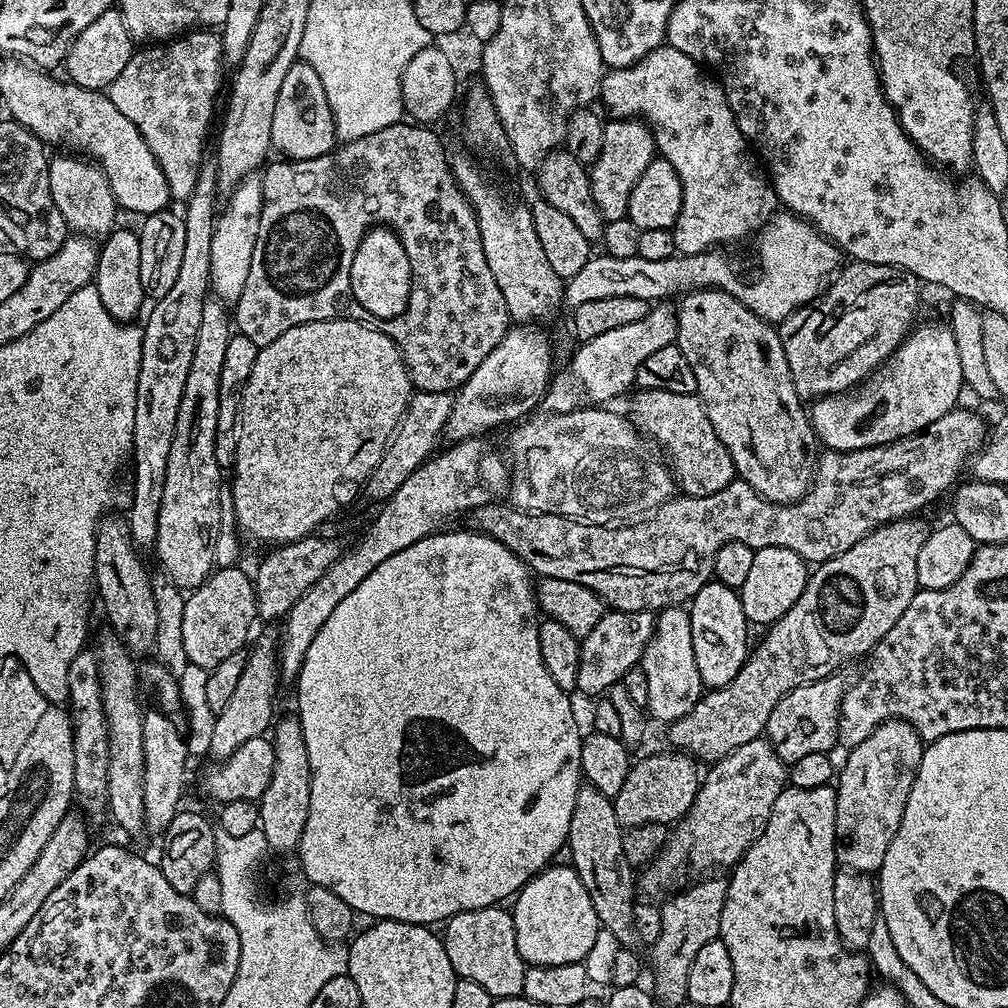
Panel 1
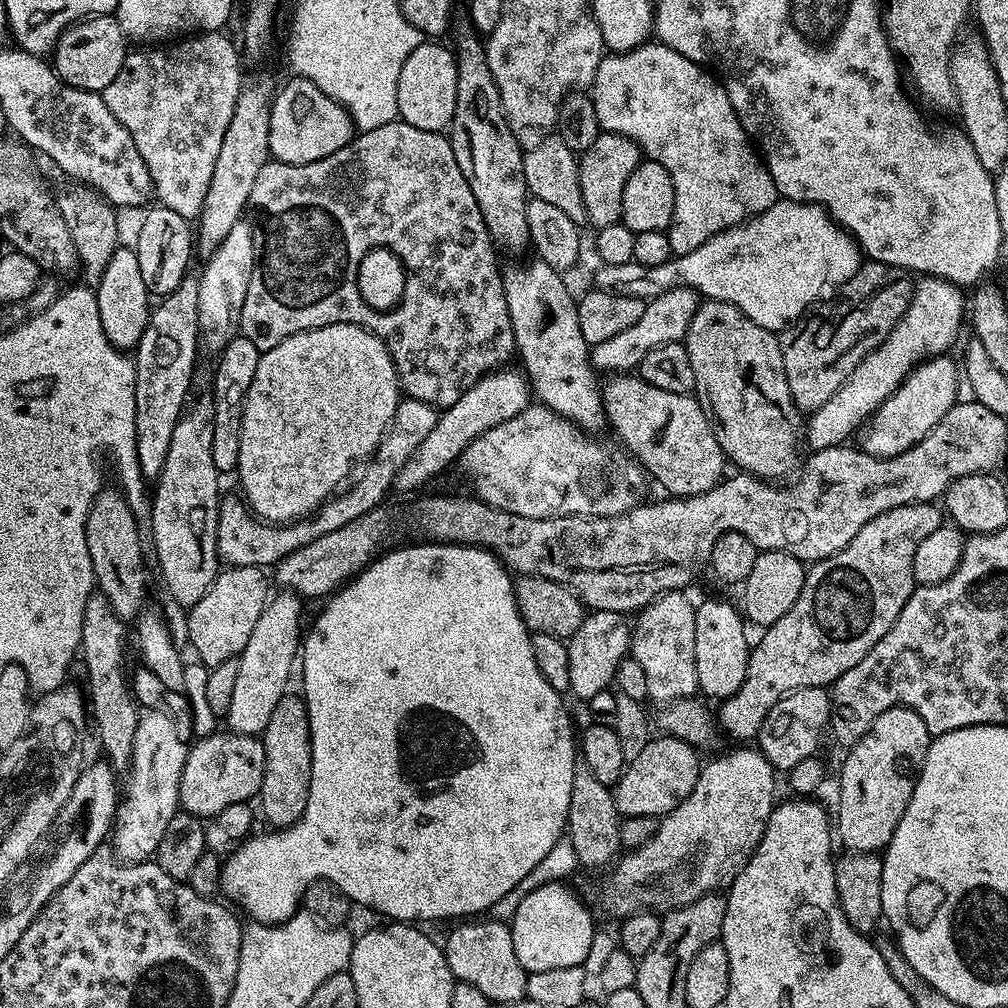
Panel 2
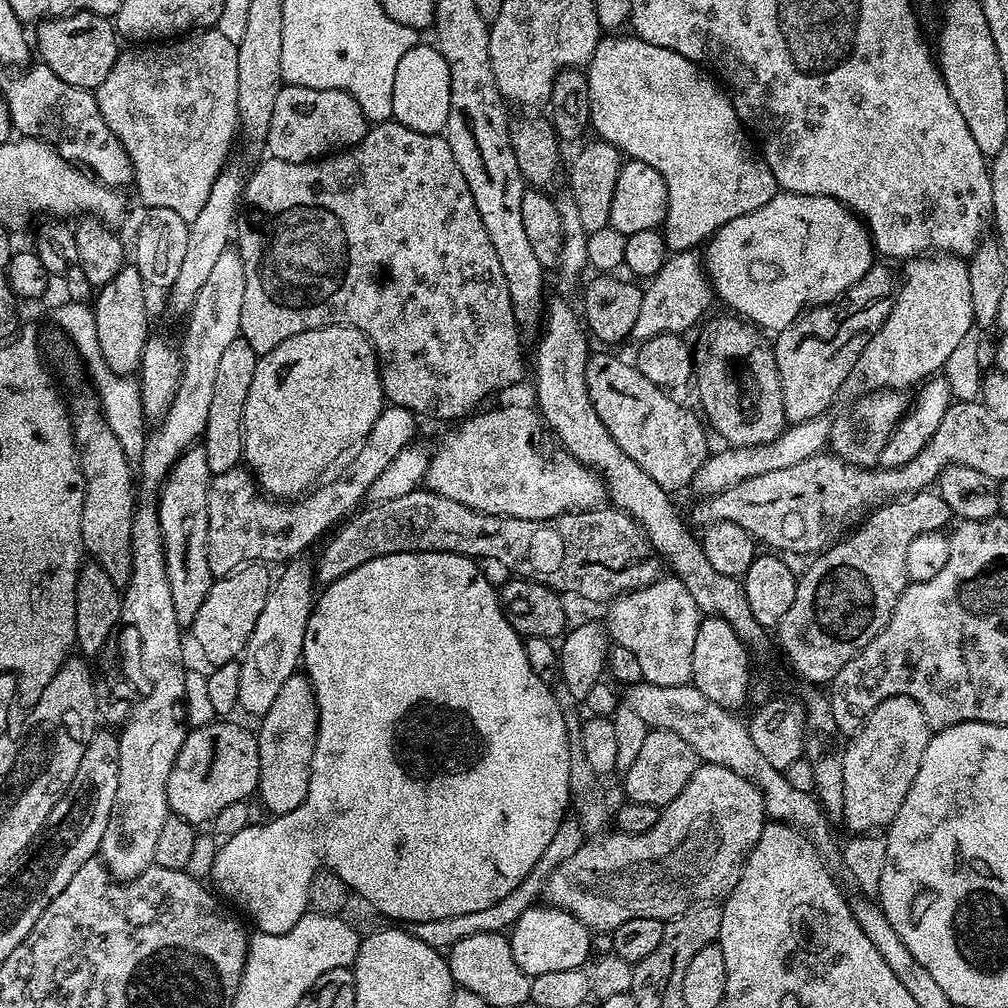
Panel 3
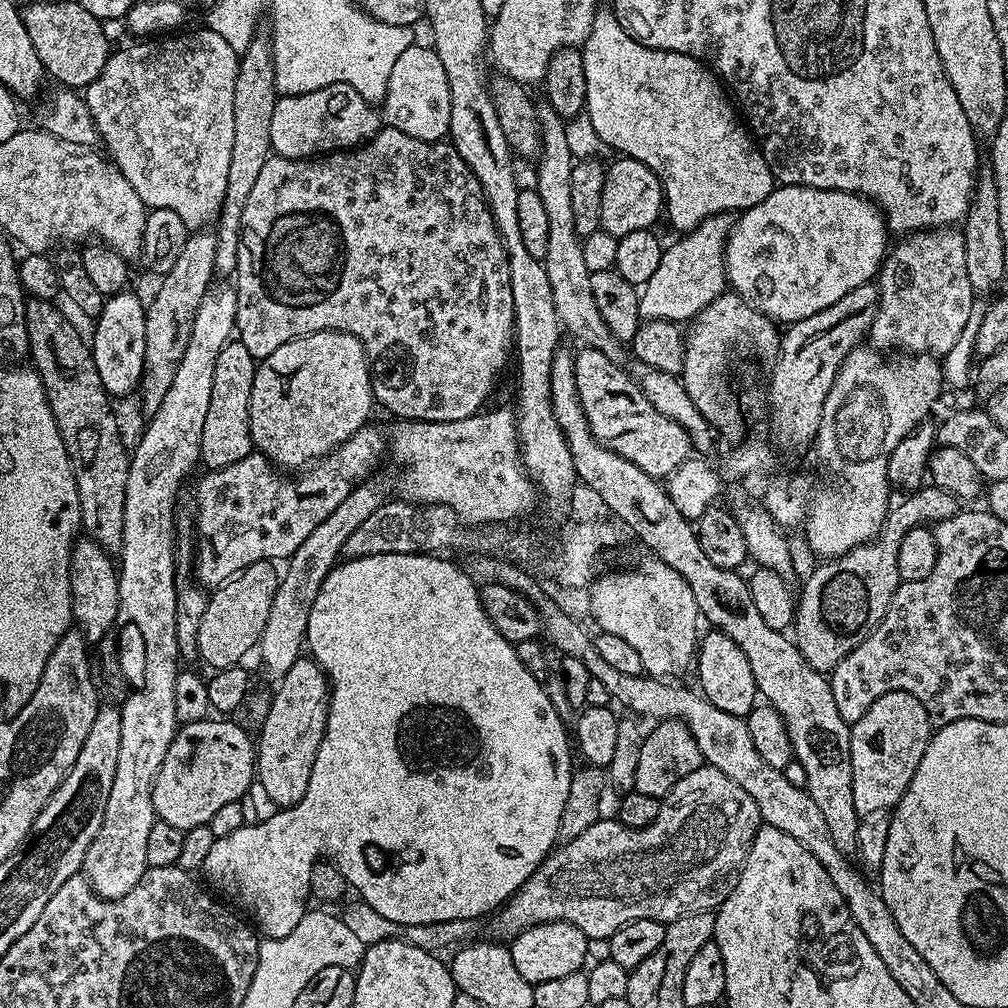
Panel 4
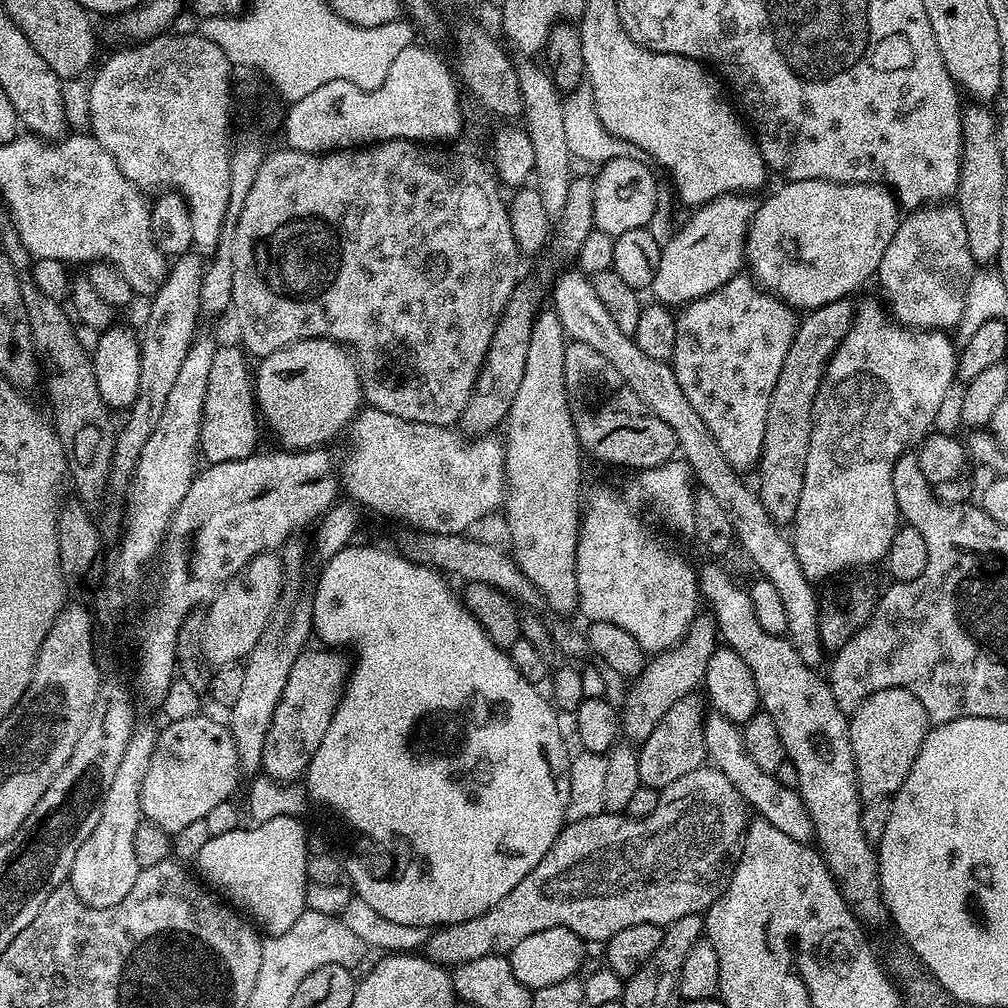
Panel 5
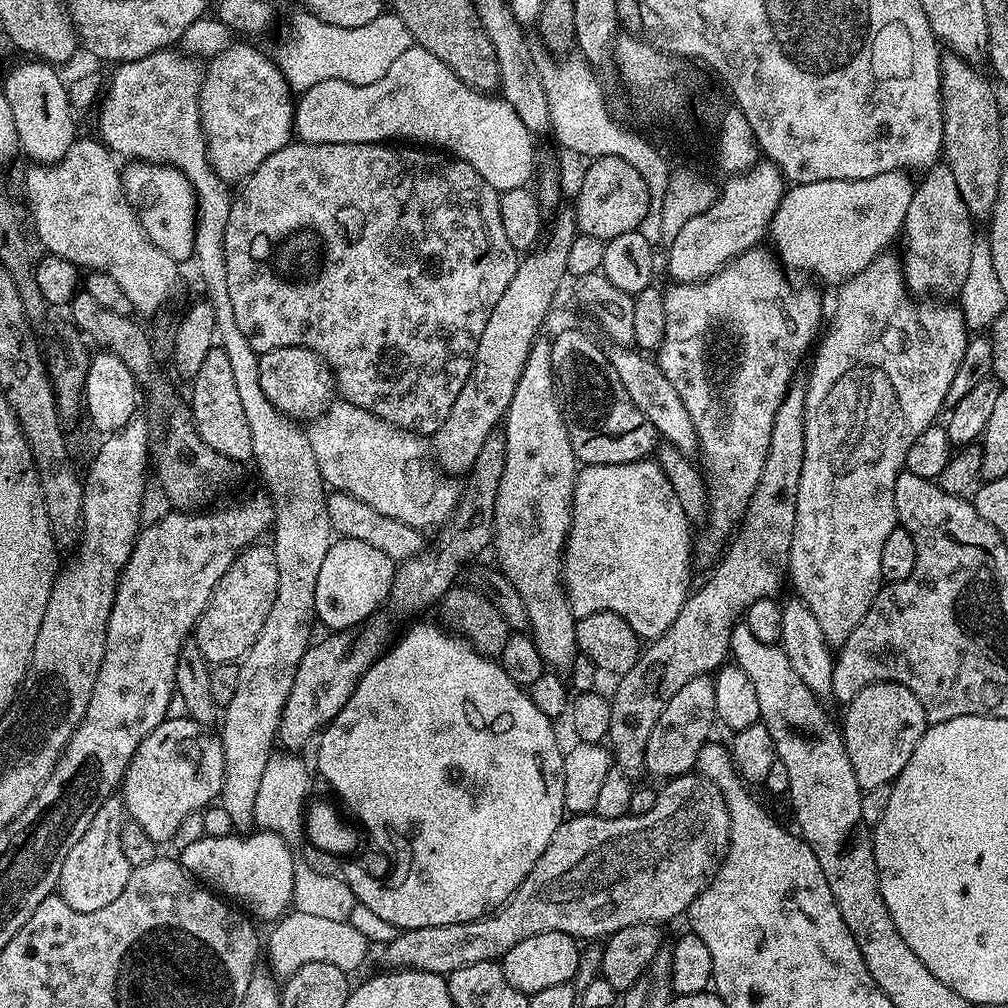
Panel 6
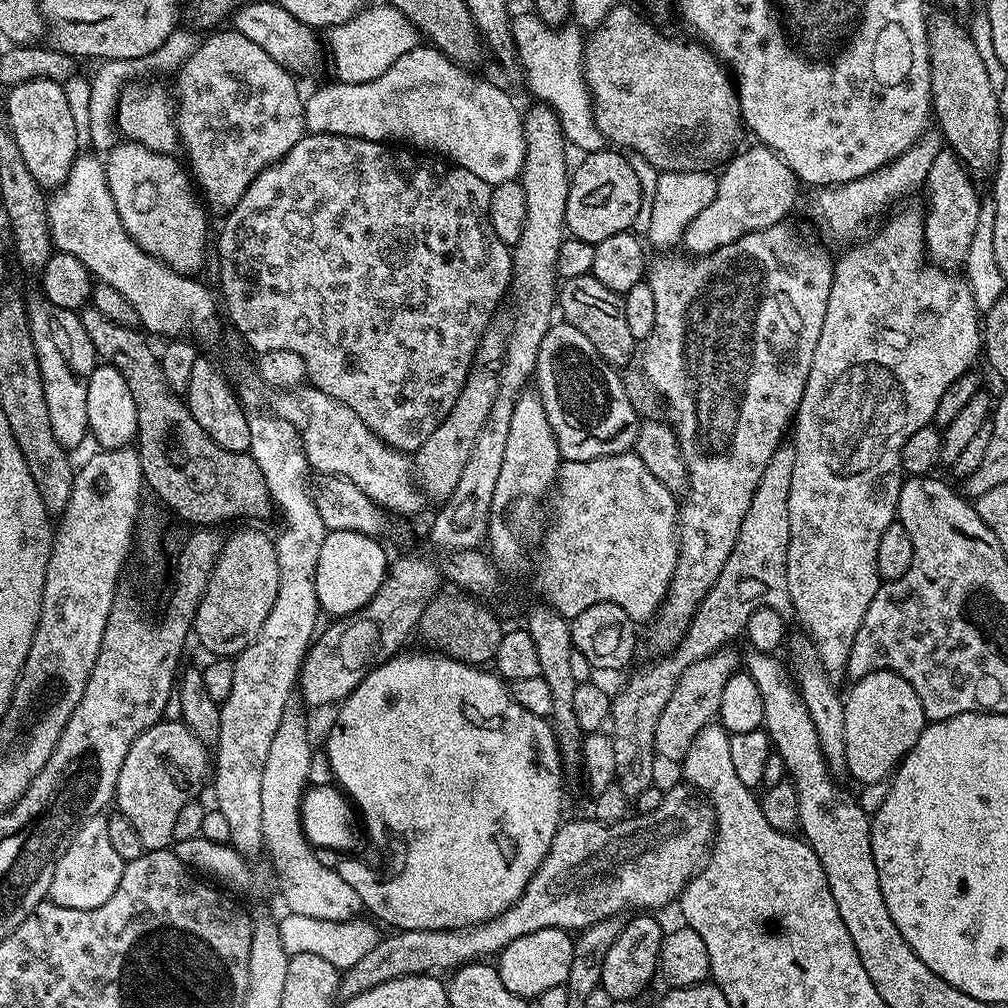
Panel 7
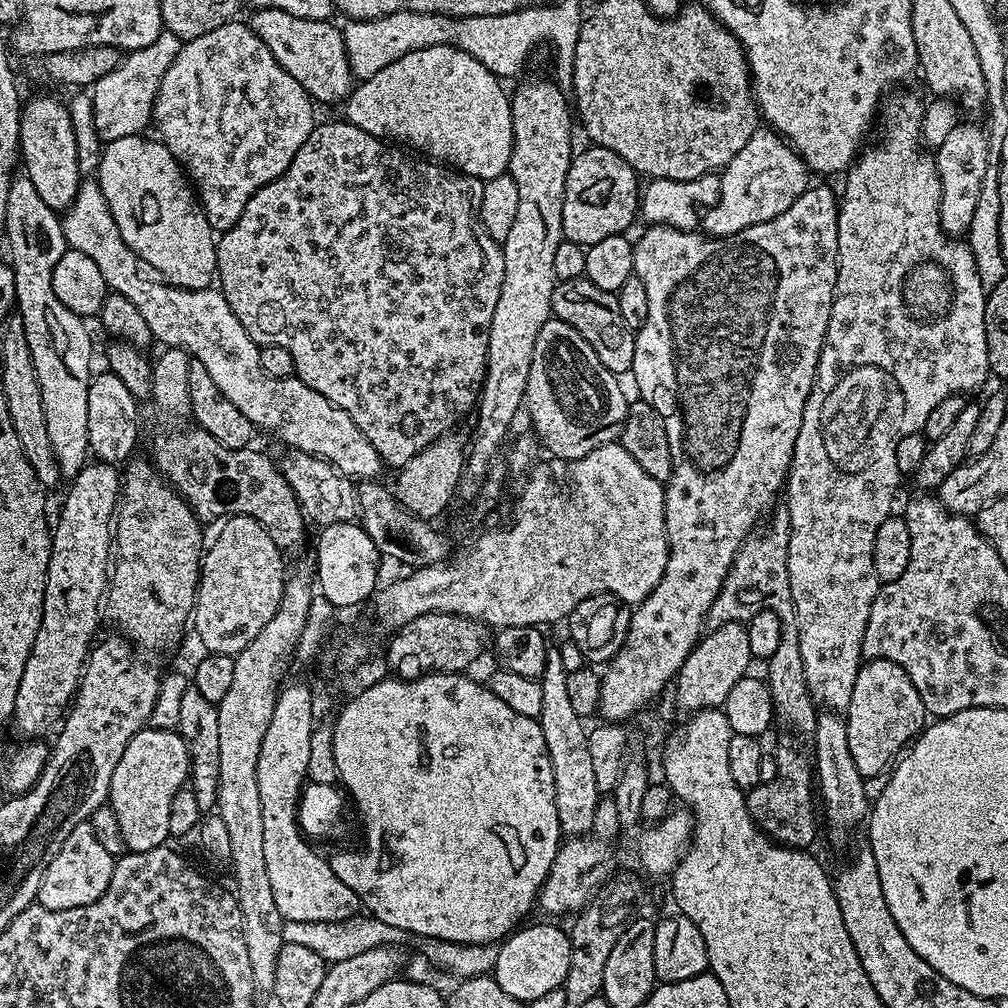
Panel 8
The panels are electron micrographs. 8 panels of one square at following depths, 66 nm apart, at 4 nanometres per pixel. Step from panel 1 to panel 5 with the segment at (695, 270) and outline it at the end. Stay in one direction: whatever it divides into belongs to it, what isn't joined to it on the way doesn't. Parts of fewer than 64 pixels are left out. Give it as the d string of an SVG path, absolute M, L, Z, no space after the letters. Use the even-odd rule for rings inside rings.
M789 180L781 183L781 188L777 192L772 192L763 201L759 201L754 218L748 227L748 236L744 240L744 255L746 264L750 269L750 275L765 292L781 299L785 304L789 304L794 310L811 310L821 308L835 300L843 300L851 297L855 288L860 288L868 279L875 277L880 271L882 254L886 254L886 246L890 246L890 238L900 228L902 219L902 209L896 203L896 198L892 194L891 188L885 188L882 184L839 184L829 180Z

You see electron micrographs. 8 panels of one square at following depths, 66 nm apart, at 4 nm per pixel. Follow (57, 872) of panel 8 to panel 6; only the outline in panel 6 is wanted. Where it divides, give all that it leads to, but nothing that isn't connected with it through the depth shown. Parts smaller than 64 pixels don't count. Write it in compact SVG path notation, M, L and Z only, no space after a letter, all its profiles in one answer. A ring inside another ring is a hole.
M114 794L102 802L98 814L94 814L94 822L90 822L90 830L86 830L74 850L66 854L66 862L62 862L58 894L70 906L74 906L74 910L102 910L102 906L110 906L110 902L114 902L114 898L126 890L131 868L120 837L125 823L123 799Z

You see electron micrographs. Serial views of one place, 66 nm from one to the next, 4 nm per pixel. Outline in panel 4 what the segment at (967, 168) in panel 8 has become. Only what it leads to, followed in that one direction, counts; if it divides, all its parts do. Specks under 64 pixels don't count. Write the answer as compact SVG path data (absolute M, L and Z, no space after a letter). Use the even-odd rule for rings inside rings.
M955 227L929 228L923 232L914 232L903 237L900 245L893 247L887 253L886 259L880 266L878 273L878 287L880 290L880 306L870 329L871 347L877 350L889 350L888 348L899 349L904 354L943 354L950 350L959 334L965 329L967 323L972 323L970 310L974 301L974 293L970 286L970 278L966 278L966 246L964 245L964 233Z

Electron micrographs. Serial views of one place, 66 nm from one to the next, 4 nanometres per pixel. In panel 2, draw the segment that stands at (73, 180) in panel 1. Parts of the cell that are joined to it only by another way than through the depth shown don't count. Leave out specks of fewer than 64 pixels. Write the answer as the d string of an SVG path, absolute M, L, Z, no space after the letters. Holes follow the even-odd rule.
M76 182L64 193L56 196L58 210L62 210L62 218L66 218L66 227L70 230L70 238L74 238L74 250L79 267L84 267L83 283L94 286L102 278L106 266L110 266L110 258L114 250L121 247L120 224L116 221L117 209L113 208L95 188Z

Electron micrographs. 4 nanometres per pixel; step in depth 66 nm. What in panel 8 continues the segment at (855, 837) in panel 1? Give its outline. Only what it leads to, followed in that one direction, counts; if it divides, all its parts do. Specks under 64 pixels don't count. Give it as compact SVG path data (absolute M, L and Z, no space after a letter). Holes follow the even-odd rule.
M889 660L861 663L846 713L846 738L850 742L850 755L864 777L885 771L920 735L925 724L924 703L902 666Z

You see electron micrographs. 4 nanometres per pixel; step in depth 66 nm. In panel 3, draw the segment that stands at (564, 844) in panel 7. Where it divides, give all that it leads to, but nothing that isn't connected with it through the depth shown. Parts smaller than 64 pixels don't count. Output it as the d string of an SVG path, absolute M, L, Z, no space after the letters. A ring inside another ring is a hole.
M701 763L697 767L696 773L690 778L690 782L686 782L686 786L682 786L682 794L678 794L678 798L674 798L664 805L658 822L654 822L654 826L650 826L650 830L646 830L637 836L612 830L599 838L585 839L584 845L575 851L570 858L566 858L566 862L562 862L562 866L558 866L558 870L554 870L554 874L550 874L550 878L544 883L543 899L548 899L545 901L551 907L561 908L570 914L574 914L574 918L578 918L578 922L582 922L596 934L599 934L599 932L610 934L618 926L622 926L622 922L630 922L630 918L654 918L667 922L673 916L680 916L688 909L697 907L701 902L715 901L717 898L723 897L725 893L734 890L734 886L740 881L740 876L744 872L744 864L748 861L748 856L755 850L756 843L760 841L765 823L764 799L751 780L742 778L742 774L734 774L734 770L730 770L726 766Z

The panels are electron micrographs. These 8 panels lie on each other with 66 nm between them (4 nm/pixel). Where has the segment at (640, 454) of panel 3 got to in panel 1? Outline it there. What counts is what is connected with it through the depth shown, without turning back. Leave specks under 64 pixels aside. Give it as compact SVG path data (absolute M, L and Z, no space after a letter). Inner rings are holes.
M645 388L633 391L631 396L632 405L626 409L628 419L641 434L662 449L674 473L679 491L683 495L714 494L730 486L730 482L737 479L730 450L726 450L718 434L714 434L714 426L710 426L710 418L706 418L706 410L699 396L670 394L666 390L646 390Z

